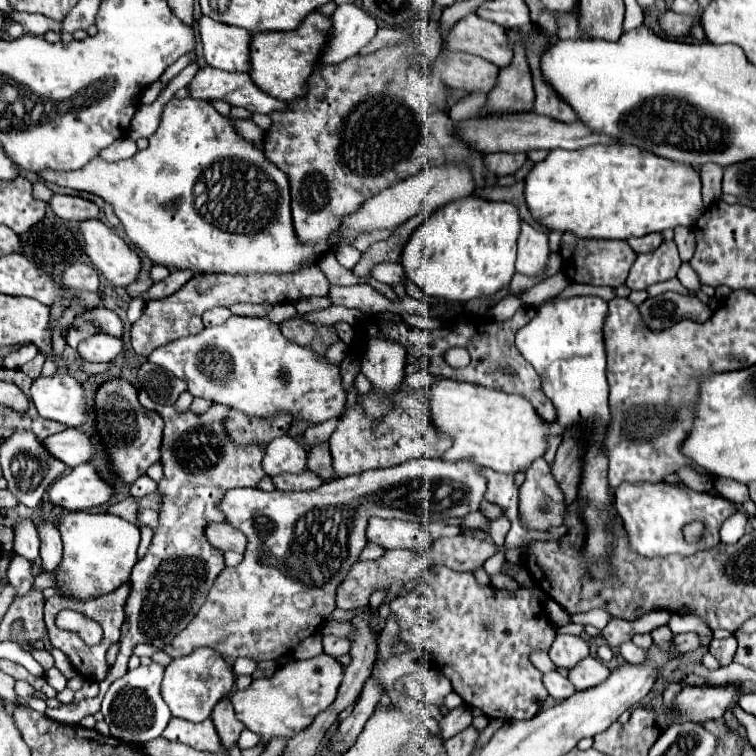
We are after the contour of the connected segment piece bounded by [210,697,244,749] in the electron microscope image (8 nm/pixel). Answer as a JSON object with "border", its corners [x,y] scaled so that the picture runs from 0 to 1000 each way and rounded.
{"border":[[[302,922],[291,925],[291,930],[283,935],[278,951],[280,951],[283,959],[286,959],[286,967],[288,967],[291,978],[294,978],[294,985],[296,985],[299,991],[304,991],[304,988],[315,980],[317,967],[323,964],[323,959],[312,951],[312,943],[310,943],[307,930],[304,930]]]}

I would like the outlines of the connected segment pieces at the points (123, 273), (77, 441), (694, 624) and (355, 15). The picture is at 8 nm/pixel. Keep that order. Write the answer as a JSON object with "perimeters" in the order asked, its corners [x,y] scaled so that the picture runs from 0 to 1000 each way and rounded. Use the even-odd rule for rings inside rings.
{"perimeters":[[[[119,290],[106,295],[106,306],[114,319],[114,337],[146,374],[167,380],[183,369],[185,340],[151,303]]],[[[87,567],[71,578],[61,578],[58,589],[71,604],[77,604],[93,618],[122,610],[127,599],[122,581],[108,567]]],[[[889,813],[886,816],[886,832],[894,835],[923,835],[929,843],[937,843],[942,835],[937,832],[937,827],[918,813]]],[[[468,4],[450,7],[439,20],[439,33],[439,46],[426,67],[423,83],[447,83],[471,73],[500,41],[495,22]]]]}

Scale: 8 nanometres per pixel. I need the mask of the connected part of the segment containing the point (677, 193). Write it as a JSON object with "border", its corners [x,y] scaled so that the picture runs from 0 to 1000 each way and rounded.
{"border":[[[786,192],[767,200],[728,200],[720,213],[706,216],[698,226],[693,261],[706,292],[728,306],[757,308],[767,316],[831,316],[897,298],[915,300],[931,279],[926,247],[926,231],[915,218],[865,208],[865,202],[839,197],[839,192]]]}

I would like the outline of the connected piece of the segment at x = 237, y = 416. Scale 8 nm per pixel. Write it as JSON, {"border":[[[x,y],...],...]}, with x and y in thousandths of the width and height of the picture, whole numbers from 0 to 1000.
{"border":[[[310,541],[296,552],[296,567],[315,591],[325,591],[325,589],[352,591],[360,581],[378,575],[384,560],[386,560],[384,552],[365,552],[362,557],[347,557],[325,546],[320,549]]]}

